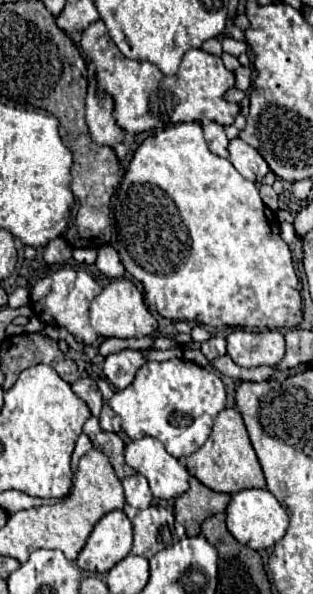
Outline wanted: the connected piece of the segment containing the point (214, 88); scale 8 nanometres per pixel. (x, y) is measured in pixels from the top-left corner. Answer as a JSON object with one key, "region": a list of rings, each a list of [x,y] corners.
{"region":[[[102,20],[90,24],[82,34],[82,48],[88,58],[96,64],[96,76],[100,88],[114,98],[114,120],[116,124],[138,134],[144,130],[178,124],[178,122],[202,122],[212,120],[222,126],[232,126],[240,114],[240,104],[228,102],[226,92],[234,88],[234,72],[226,70],[222,60],[202,50],[188,50],[176,76],[164,76],[158,66],[150,62],[138,62],[126,58],[112,42],[108,28]]]}

